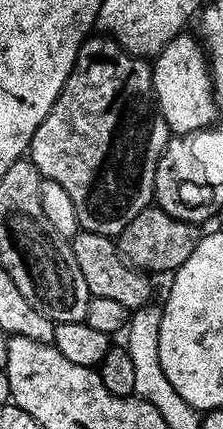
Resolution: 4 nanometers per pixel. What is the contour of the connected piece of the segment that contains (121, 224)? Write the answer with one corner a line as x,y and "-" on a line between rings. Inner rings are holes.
97,33
82,43
71,73
55,105
51,105
51,113
35,129
27,155
44,178
63,185
75,204
82,231
116,237
133,218
139,217
142,209
154,202
155,169
170,138
169,126
163,121
153,95
150,60
122,51
116,41

